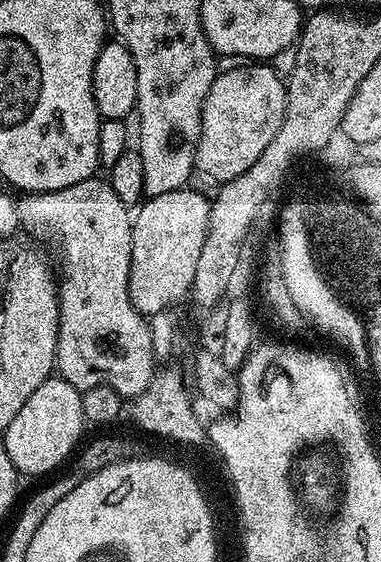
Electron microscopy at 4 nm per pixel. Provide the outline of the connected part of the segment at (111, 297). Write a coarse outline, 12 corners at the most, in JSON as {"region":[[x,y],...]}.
{"region":[[93,176],[25,193],[60,249],[56,370],[137,398],[158,369],[136,311],[130,208]]}

